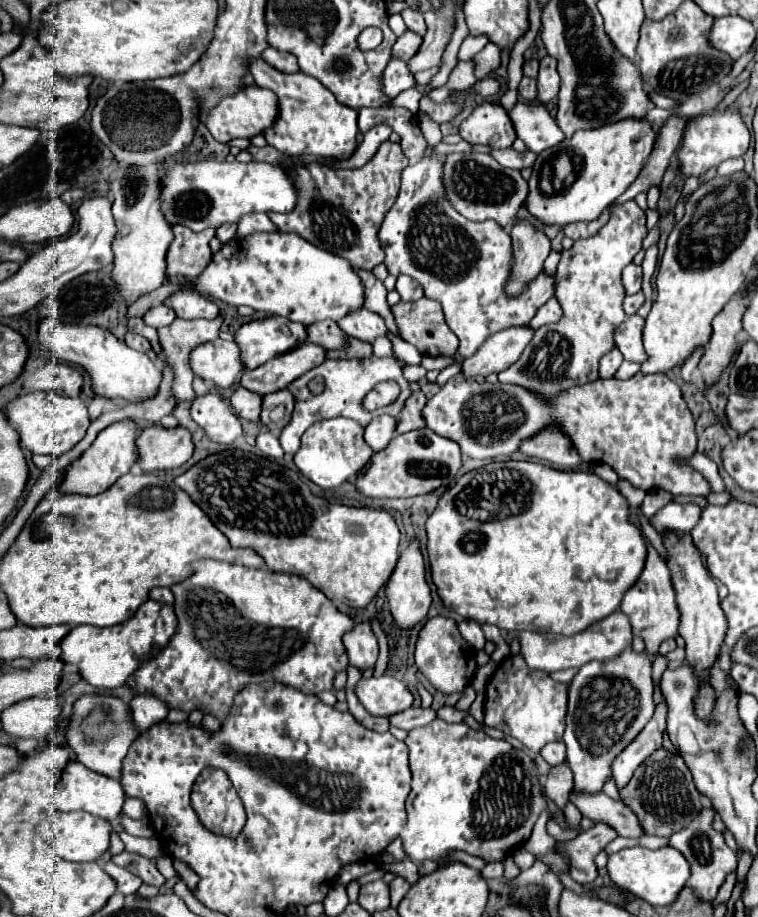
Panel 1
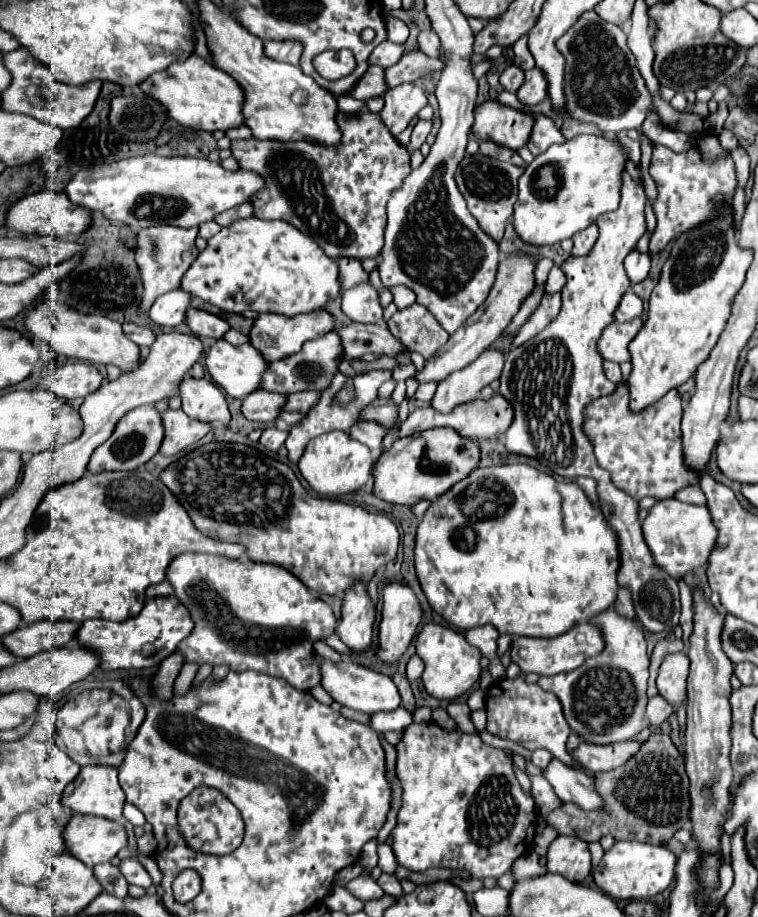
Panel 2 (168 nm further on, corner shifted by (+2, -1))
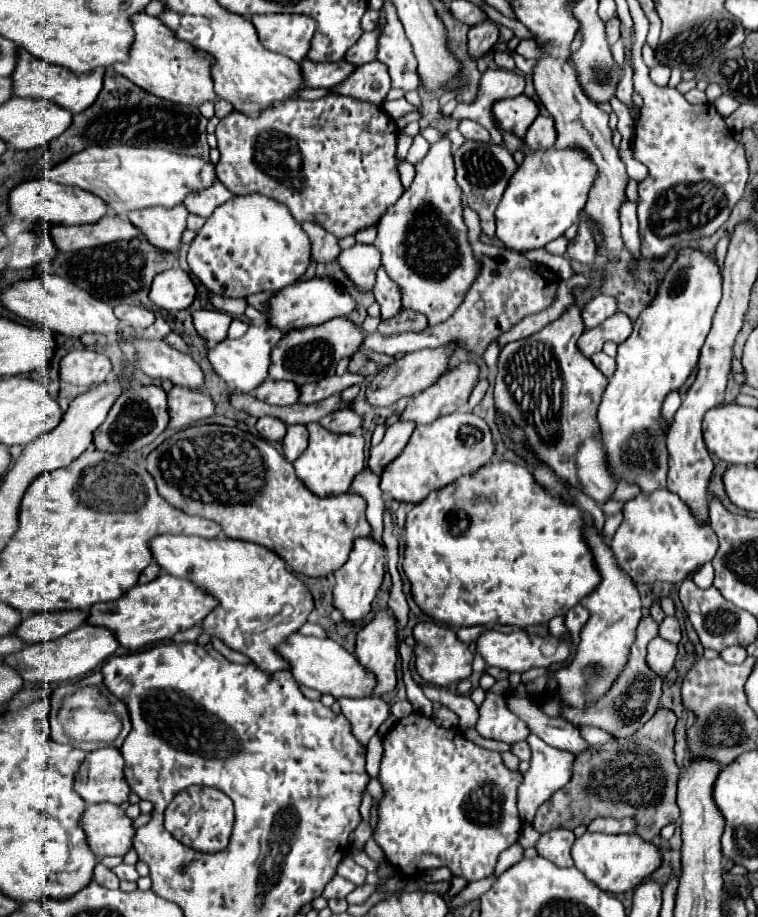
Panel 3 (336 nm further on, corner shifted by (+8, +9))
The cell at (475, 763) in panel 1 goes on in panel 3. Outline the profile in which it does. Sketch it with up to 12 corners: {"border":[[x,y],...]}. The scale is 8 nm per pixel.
{"border":[[413,713],[373,839],[403,875],[489,877],[517,841],[497,751]]}

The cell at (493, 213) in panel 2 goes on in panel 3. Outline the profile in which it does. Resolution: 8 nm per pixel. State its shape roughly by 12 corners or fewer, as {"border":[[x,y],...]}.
{"border":[[465,141],[455,181],[495,235],[495,209],[517,169],[495,143]]}

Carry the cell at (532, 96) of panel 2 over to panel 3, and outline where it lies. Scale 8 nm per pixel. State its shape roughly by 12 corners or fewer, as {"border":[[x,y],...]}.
{"border":[[487,69],[471,107],[455,107],[453,119],[473,119],[503,144],[491,105],[517,97],[525,77],[517,71]]}

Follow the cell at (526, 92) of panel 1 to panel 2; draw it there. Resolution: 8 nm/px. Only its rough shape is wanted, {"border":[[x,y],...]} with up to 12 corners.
{"border":[[509,67],[501,73],[501,85],[509,93],[517,93],[525,73]]}

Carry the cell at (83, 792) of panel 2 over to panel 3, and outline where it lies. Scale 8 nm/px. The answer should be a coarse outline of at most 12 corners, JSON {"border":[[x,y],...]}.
{"border":[[115,747],[87,753],[75,791],[91,803],[125,803],[131,787]]}

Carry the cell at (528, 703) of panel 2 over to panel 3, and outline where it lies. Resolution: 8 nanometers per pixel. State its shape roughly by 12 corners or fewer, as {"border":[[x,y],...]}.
{"border":[[487,693],[475,729],[517,743],[531,731],[507,709],[505,695]]}

